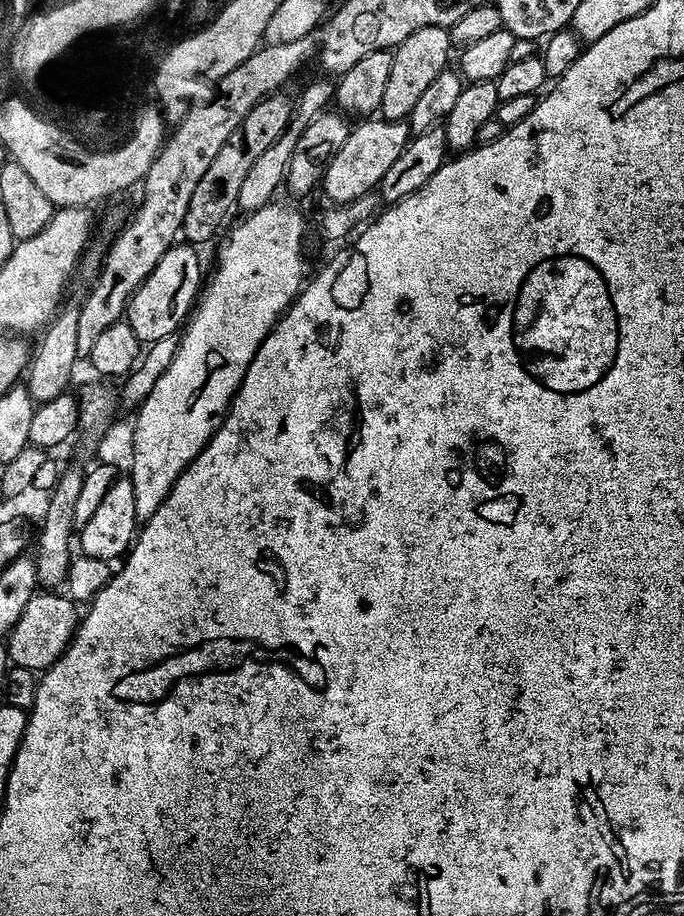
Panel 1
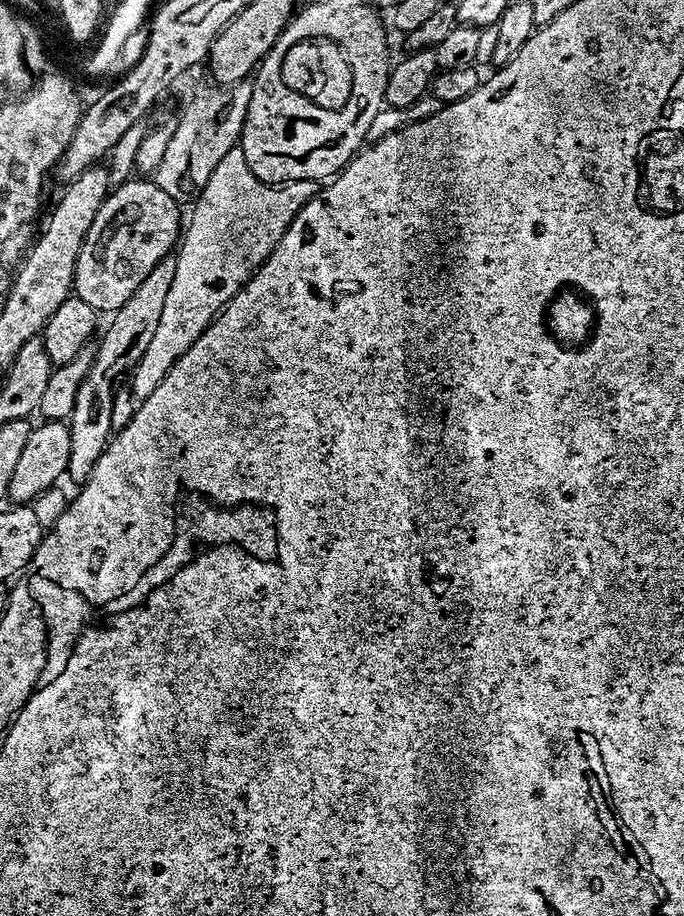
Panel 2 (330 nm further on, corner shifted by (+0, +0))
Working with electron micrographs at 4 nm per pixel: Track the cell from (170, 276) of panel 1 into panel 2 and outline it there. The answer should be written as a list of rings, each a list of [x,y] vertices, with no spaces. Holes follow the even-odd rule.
[[[135,178],[109,191],[98,214],[94,214],[97,227],[89,230],[78,254],[76,273],[72,279],[74,295],[86,302],[97,314],[117,312],[142,286],[142,282],[154,266],[177,247],[182,236],[180,224],[181,205],[166,190],[156,185],[152,178]],[[120,208],[136,208],[117,228],[103,232],[103,224],[116,224],[120,220]]]

